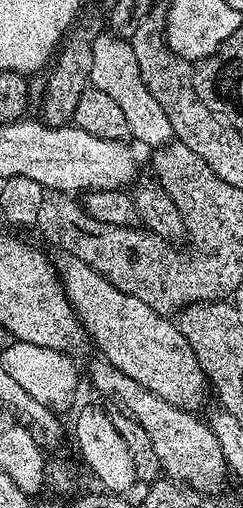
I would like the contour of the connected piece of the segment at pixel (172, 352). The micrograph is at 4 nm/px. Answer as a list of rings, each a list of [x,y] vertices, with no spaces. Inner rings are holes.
[[[62,253],[57,256],[56,274],[62,291],[70,303],[74,316],[87,333],[89,342],[98,346],[97,354],[106,359],[120,373],[128,373],[136,385],[144,385],[156,397],[185,411],[197,412],[208,395],[206,375],[196,361],[196,353],[173,318],[156,313],[137,297],[132,297],[96,273],[80,257]]]

